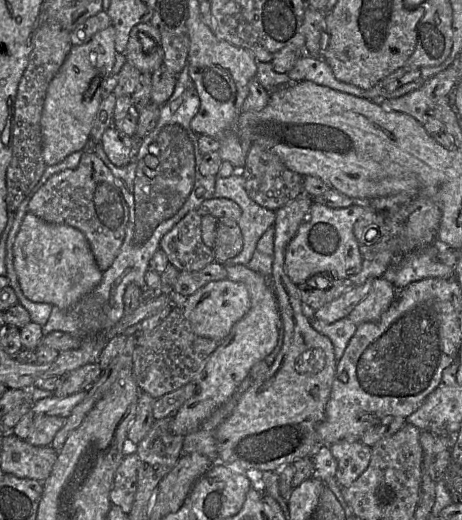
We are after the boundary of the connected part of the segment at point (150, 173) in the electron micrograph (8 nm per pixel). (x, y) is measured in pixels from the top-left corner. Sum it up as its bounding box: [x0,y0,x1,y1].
[42,63,215,336]

